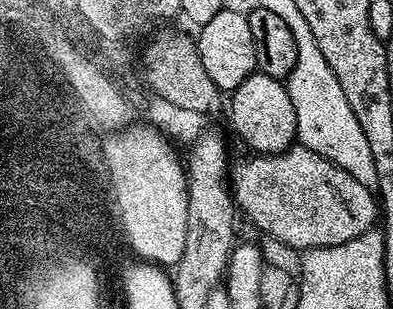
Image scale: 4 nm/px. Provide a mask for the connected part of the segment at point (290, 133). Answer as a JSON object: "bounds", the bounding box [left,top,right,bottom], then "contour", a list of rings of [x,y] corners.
{"bounds":[229,71,297,155],"contour":[[[258,71],[249,75],[241,87],[237,87],[229,97],[231,125],[235,133],[248,145],[255,155],[283,153],[297,141],[297,111],[293,99],[289,99],[286,84],[278,77],[270,77]]]}

